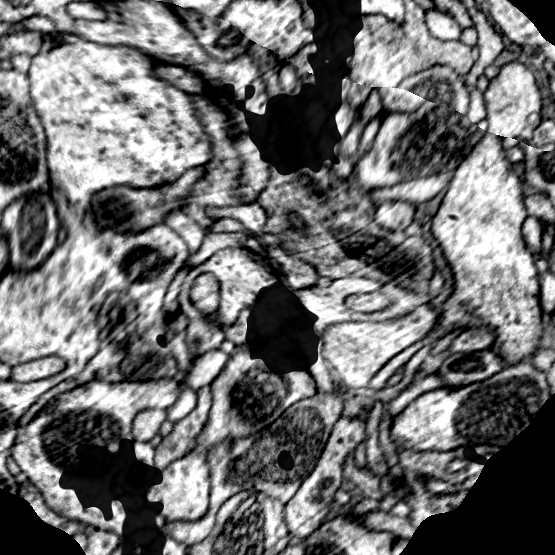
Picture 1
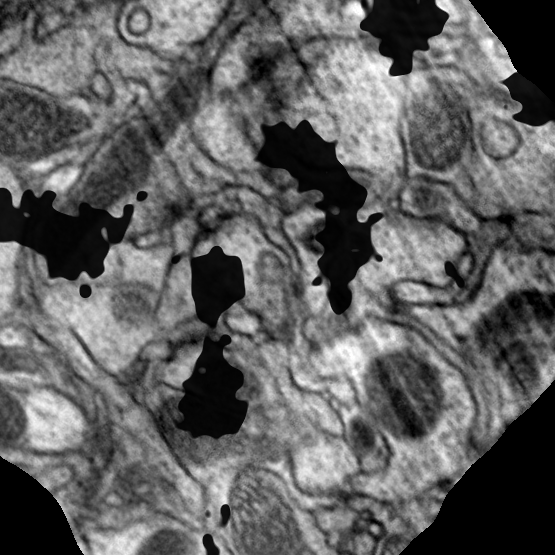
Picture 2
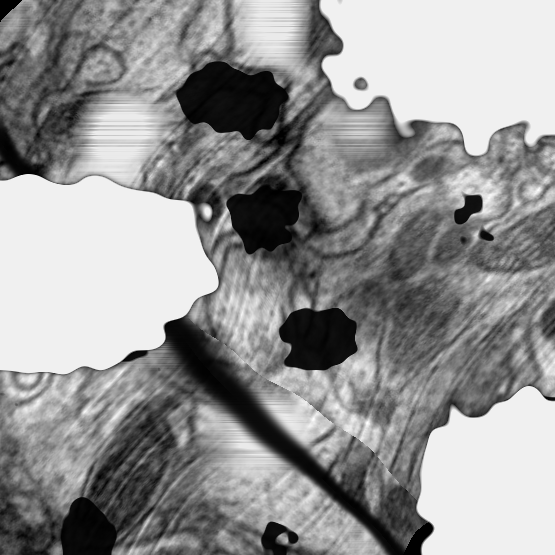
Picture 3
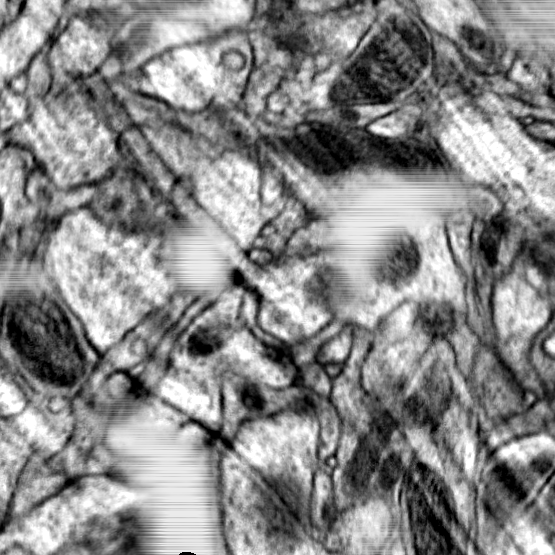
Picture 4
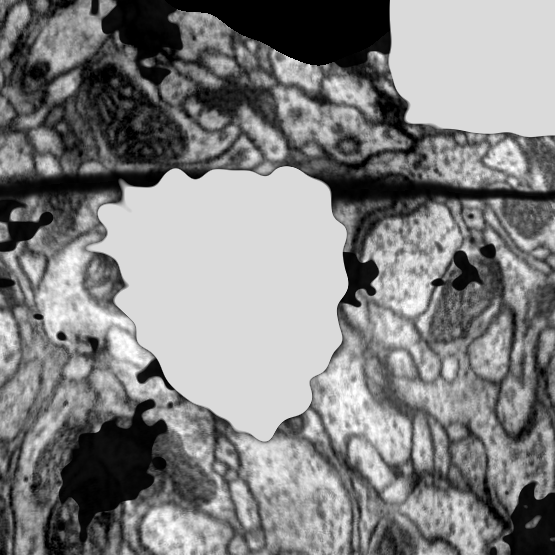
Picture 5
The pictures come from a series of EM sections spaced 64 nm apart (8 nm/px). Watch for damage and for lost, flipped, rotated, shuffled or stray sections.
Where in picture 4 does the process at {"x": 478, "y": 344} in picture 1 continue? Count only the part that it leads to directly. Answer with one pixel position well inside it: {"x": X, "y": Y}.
{"x": 486, "y": 206}

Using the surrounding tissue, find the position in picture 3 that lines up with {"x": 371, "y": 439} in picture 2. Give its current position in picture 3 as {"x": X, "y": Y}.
{"x": 436, "y": 158}

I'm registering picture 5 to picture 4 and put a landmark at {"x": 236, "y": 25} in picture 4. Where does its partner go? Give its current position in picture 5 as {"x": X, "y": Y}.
{"x": 291, "y": 80}

